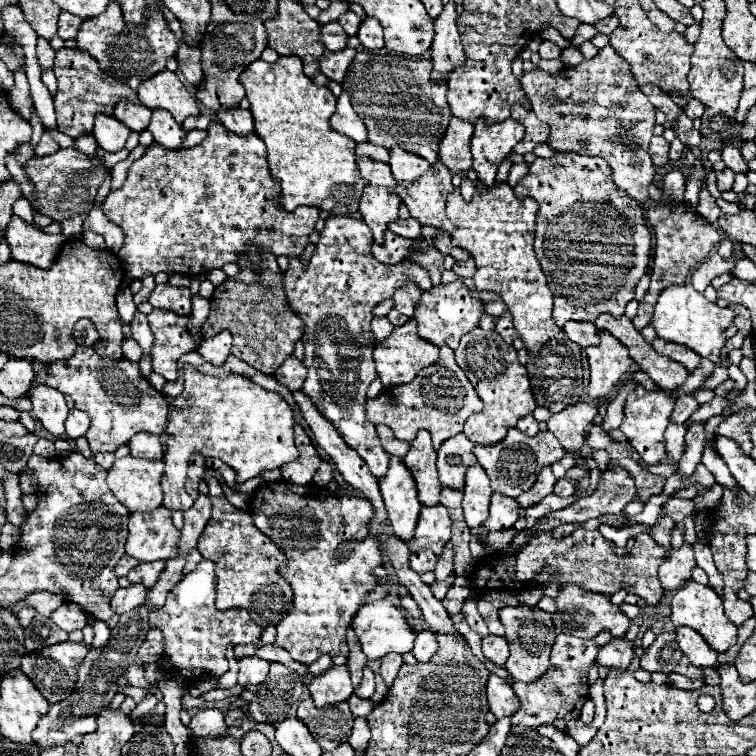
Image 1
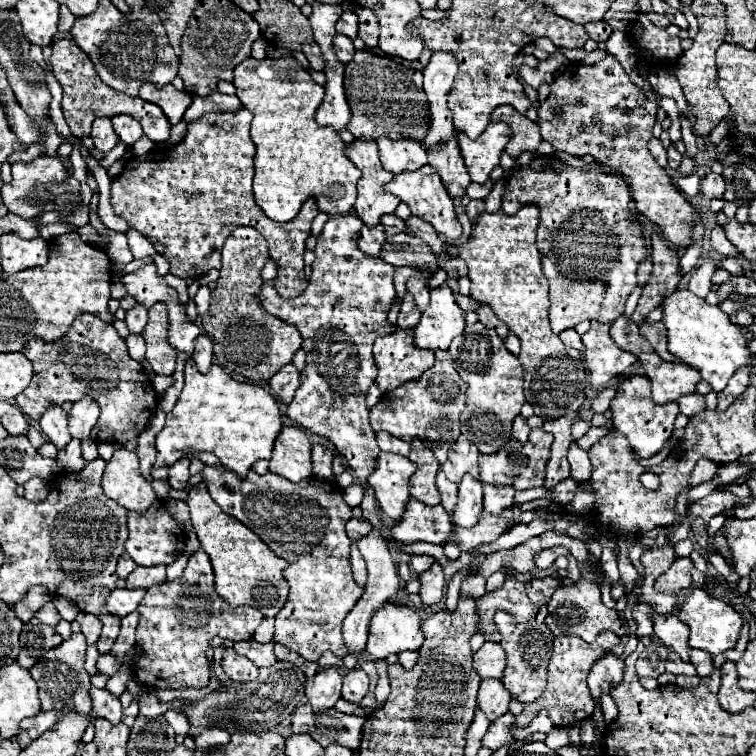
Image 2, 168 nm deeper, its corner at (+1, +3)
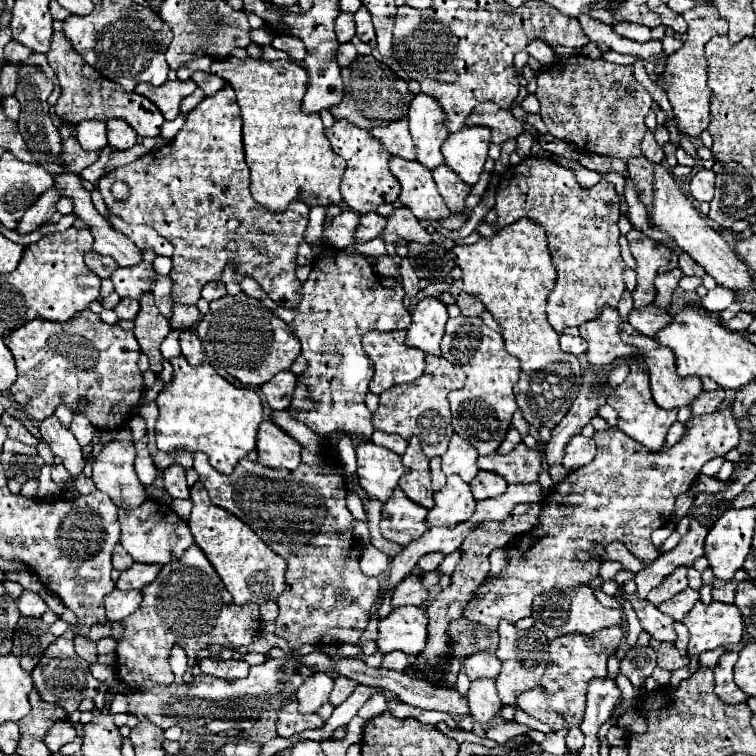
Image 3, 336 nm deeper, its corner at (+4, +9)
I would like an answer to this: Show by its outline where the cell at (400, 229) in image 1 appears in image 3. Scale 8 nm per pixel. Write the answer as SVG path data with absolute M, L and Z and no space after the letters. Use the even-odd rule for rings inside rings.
M366 214L366 216L360 216L360 224L354 232L354 238L356 242L368 242L368 240L374 240L380 236L380 232L384 230L386 226L386 218L384 216L378 216L378 214Z

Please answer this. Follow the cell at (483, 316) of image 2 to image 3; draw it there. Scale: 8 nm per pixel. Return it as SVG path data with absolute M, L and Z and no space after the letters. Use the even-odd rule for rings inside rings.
M454 280L448 292L454 296L454 300L456 300L456 304L458 304L458 308L460 308L462 315L480 317L482 312L486 311L485 306L480 301L476 300L473 296L464 294L462 282L460 282L460 280Z

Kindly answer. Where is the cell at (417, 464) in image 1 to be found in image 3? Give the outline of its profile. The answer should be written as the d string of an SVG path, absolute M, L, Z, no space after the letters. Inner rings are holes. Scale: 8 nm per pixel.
M418 438L408 440L408 450L402 456L402 464L406 474L400 478L400 488L408 498L424 508L432 508L432 484L430 484L430 468L428 458L420 450Z

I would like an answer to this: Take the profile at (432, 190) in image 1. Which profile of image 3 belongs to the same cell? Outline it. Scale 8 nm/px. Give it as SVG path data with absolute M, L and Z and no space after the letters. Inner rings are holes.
M390 156L390 172L402 186L400 200L416 218L440 220L450 216L448 206L444 206L444 200L436 190L430 170L424 170L424 166L420 166L416 160Z

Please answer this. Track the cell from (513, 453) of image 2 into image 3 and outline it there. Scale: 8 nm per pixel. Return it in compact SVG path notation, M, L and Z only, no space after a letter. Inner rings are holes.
M520 442L506 456L500 454L480 456L478 466L480 470L500 474L502 478L506 478L506 482L536 482L538 472L542 470L540 460L542 460L540 446L528 448L524 442Z

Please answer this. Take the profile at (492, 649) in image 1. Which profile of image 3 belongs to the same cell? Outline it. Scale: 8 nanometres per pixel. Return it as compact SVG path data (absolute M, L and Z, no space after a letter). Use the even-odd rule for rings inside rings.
M478 652L476 656L472 656L464 662L464 672L470 680L478 680L478 678L494 680L500 672L500 660L490 652Z

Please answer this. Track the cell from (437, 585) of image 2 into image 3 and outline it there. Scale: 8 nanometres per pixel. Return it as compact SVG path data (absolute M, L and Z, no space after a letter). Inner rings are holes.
M412 574L400 582L392 594L392 608L412 604L412 606L422 606L422 602L428 598L428 592L422 588L422 578L418 574Z

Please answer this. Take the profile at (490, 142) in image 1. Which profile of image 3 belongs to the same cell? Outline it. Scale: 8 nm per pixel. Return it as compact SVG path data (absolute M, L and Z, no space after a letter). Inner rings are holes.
M462 128L448 136L442 144L446 166L456 172L462 182L474 186L484 170L488 158L490 130L488 128Z

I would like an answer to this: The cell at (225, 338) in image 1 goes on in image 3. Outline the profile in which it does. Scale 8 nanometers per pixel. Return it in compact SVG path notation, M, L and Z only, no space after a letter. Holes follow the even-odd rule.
M184 330L180 334L180 348L182 348L182 356L192 364L198 366L204 360L204 352L200 346L200 340L196 338L196 334L192 330Z

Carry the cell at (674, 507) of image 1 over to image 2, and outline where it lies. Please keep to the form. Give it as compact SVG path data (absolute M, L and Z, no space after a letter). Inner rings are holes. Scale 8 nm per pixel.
M715 490L709 496L705 496L705 498L697 500L697 502L693 502L693 504L689 504L687 518L689 518L689 522L693 522L695 518L709 520L711 516L721 514L721 512L727 514L727 516L733 516L735 514L733 512L735 502L737 502L737 496L733 496L731 492L727 492L727 490Z

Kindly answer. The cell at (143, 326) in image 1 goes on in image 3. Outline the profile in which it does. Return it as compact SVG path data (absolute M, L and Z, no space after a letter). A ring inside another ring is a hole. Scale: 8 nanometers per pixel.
M120 298L120 302L114 308L118 318L126 318L126 320L134 320L138 310L140 310L140 304L134 298Z

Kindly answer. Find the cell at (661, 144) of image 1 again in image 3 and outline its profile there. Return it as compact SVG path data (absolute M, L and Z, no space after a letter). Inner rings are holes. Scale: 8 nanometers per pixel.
M650 130L644 134L644 140L642 140L640 148L642 148L642 154L644 154L644 156L646 156L646 158L648 158L652 164L660 164L660 162L664 160L662 146L658 146L658 144L656 144L654 134L652 134Z

